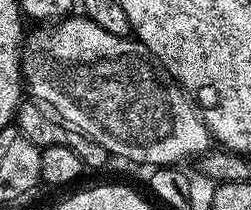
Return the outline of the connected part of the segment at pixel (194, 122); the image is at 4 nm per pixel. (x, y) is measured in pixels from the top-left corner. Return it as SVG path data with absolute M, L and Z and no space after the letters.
M69 16L55 24L44 24L41 25L39 28L36 28L36 31L29 33L27 35L26 41L23 43L22 46L22 82L23 85L26 87L27 93L28 90L33 99L35 101L43 104L59 121L69 125L72 127L73 130L77 130L78 132L82 132L85 134L87 138L90 140L94 140L98 144L102 144L102 148L106 148L109 152L109 155L115 156L116 154L120 158L125 158L128 162L141 162L142 165L148 166L147 168L172 168L175 167L177 164L184 164L180 162L184 162L187 160L187 158L192 158L192 160L199 159L201 154L207 154L210 147L213 145L214 139L211 134L208 132L208 125L205 124L204 119L201 118L199 109L194 105L191 98L188 97L187 94L184 93L183 90L180 89L179 86L175 84L167 84L168 86L163 86L162 83L159 82L158 79L156 79L156 74L154 71L152 71L153 63L150 61L150 55L148 53L148 50L140 45L139 42L133 40L131 37L123 38L122 36L114 36L110 32L106 32L106 28L98 28L98 24L94 24L94 20L90 20L89 18L83 17L83 16Z

